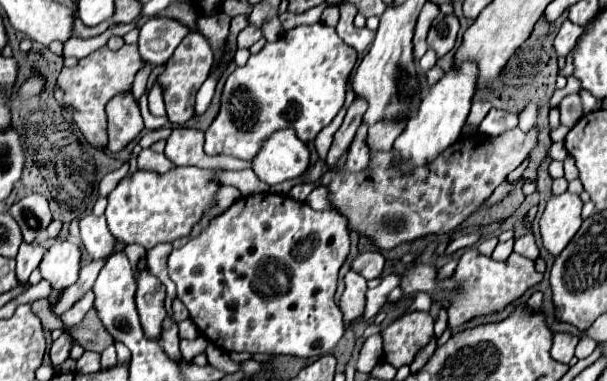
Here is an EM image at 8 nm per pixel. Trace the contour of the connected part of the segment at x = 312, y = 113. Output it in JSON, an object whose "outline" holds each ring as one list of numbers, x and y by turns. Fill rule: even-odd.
{"outline":[[315,23,315,25,301,25,283,33,275,43,267,43,257,55,251,55,245,67,237,67,227,77,227,83,223,89,221,111,205,133,205,153,207,155,233,155,233,157,251,161,251,157,255,157,255,153,259,151,259,145,263,145,263,141,275,129,287,129,287,127,295,129,301,141,313,141,317,133,323,127,327,127,333,121,333,117,339,113,339,109,343,107,345,83,349,79,349,73,354,68,355,61,357,61,357,53,349,45,343,45,343,41,339,41,335,27],[239,89,245,91,255,105,251,113,253,123,249,127,245,127,245,123,237,123,237,117,233,115,233,109,231,109,231,99]]}

